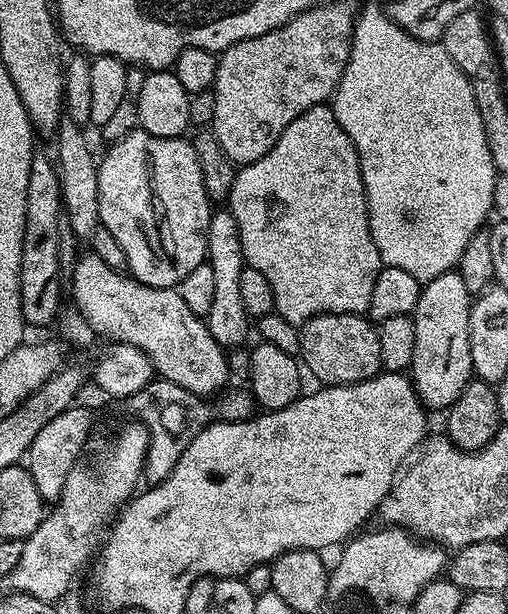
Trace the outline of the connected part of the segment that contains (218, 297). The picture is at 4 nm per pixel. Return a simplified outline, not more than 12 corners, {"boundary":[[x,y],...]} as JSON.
{"boundary":[[231,209],[208,224],[215,292],[206,316],[225,351],[250,333],[238,279],[246,267]]}

